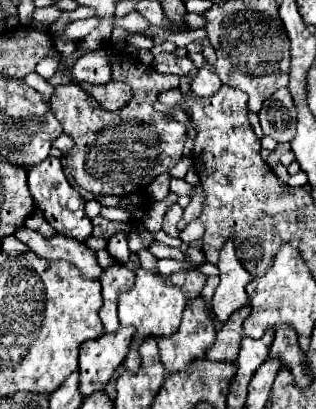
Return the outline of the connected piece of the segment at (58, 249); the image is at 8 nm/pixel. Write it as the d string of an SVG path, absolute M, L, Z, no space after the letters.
M24 226L18 228L16 238L28 244L42 260L48 262L66 260L74 264L88 280L98 280L98 276L102 274L102 268L96 262L96 252L92 252L90 248L86 248L82 242L74 238L66 238L62 234L56 234L54 238L44 238L38 232L32 232Z

